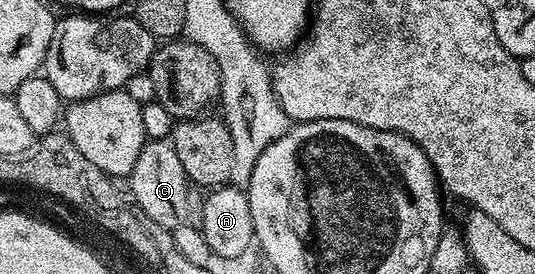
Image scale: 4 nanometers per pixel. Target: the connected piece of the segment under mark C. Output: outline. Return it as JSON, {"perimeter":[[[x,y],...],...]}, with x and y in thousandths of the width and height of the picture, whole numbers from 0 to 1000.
{"perimeter":[[[279,511],[252,584],[252,613],[237,642],[241,693],[256,734],[256,752],[280,796],[286,825],[321,832],[336,825],[353,792],[350,774],[350,701],[357,668],[335,599],[331,544],[316,511]]]}

